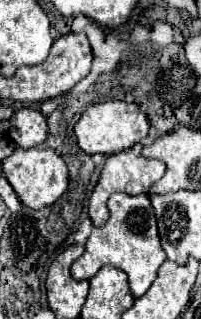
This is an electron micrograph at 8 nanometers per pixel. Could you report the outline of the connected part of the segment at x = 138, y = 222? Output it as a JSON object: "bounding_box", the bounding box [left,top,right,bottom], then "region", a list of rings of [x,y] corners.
{"bounding_box":[71,193,167,297],"region":[[[113,193],[107,199],[109,219],[103,227],[95,227],[85,243],[85,253],[71,265],[71,277],[73,279],[91,279],[99,267],[113,265],[127,273],[129,277],[129,289],[133,297],[141,297],[151,283],[155,281],[157,269],[167,259],[165,251],[159,243],[157,223],[155,223],[155,211],[151,207],[149,195],[125,195],[125,193]]]}

